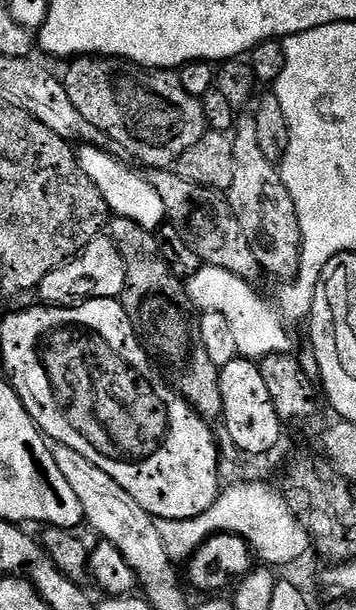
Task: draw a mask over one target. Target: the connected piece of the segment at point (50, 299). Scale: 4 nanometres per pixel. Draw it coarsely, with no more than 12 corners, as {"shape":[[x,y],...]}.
{"shape":[[94,238],[43,278],[46,305],[115,300],[125,257],[112,238]]}

